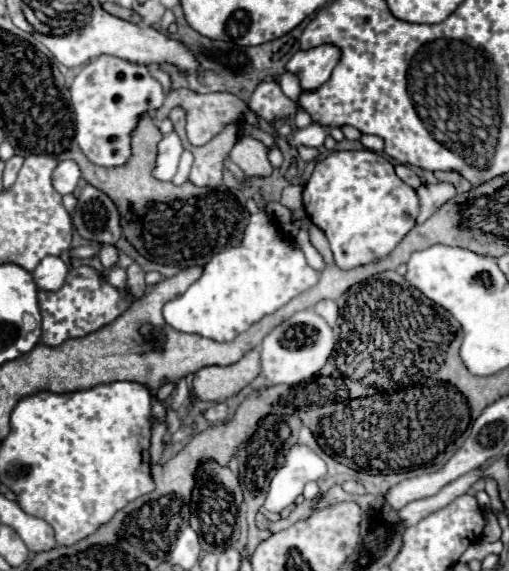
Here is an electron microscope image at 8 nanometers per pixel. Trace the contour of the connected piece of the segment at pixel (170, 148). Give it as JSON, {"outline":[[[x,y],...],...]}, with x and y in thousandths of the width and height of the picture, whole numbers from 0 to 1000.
{"outline":[[[344,233],[324,236],[308,254],[308,278],[305,278],[301,306],[316,317],[336,317],[340,306],[348,303],[356,268],[360,268],[356,243],[348,243]]]}

